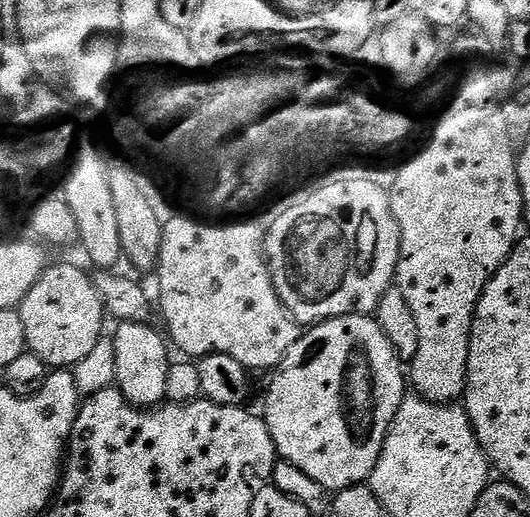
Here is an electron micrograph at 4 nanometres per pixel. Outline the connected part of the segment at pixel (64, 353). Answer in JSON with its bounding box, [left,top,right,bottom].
[19,264,107,371]

